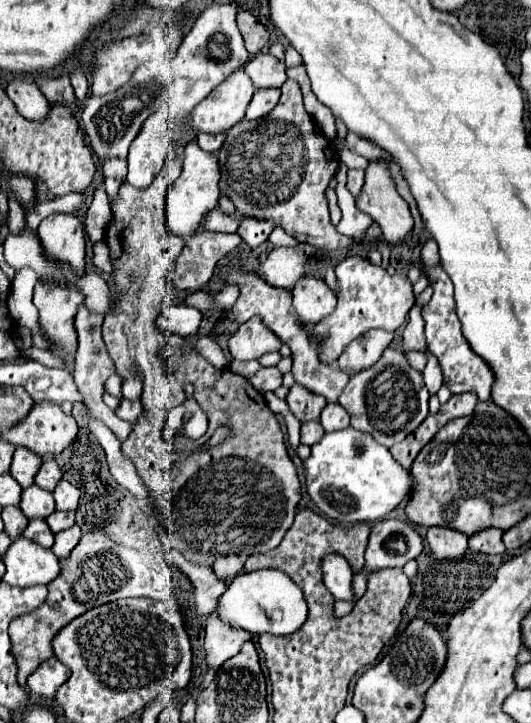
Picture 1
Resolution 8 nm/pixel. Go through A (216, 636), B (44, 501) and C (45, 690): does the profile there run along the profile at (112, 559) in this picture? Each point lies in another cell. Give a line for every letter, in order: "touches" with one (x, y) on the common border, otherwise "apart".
A: apart
B: apart
C: touches (36, 669)

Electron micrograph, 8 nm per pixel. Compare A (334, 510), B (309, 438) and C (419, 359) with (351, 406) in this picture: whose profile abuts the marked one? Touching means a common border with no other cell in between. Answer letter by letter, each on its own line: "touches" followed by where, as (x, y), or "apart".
A: touches (371, 435)
B: apart
C: touches (410, 364)

